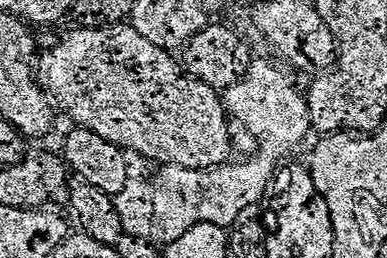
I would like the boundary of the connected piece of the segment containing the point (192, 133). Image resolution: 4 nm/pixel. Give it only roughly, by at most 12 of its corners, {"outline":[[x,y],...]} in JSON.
{"outline":[[132,25],[68,32],[36,78],[157,165],[231,158],[223,96]]}

